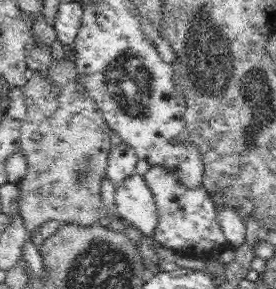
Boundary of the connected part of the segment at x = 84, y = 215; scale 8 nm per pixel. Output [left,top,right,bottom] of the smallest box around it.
[17,54,116,232]

